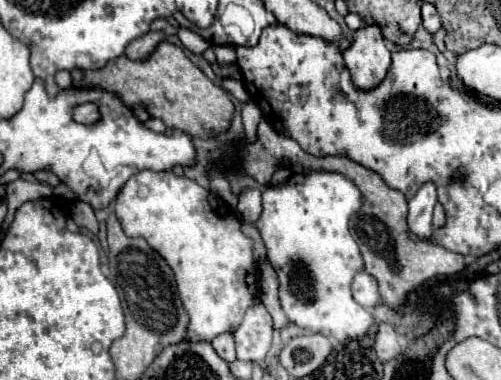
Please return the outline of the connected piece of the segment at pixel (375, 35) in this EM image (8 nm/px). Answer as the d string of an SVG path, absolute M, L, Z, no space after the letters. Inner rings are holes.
M366 25L352 35L352 47L344 51L344 65L358 89L374 89L384 81L392 57L378 25Z

